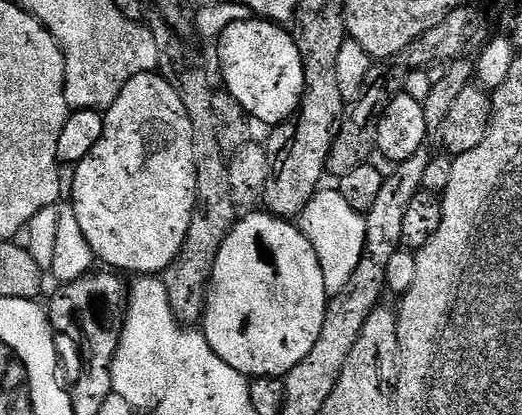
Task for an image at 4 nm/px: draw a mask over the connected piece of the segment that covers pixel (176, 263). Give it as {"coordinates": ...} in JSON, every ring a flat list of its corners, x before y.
{"coordinates":[[158,22,152,28,158,51,158,72,178,91,188,110,188,118,194,127,194,155,198,162,198,185,192,222,184,238,180,254,166,267,161,277,168,290,168,300,174,316,183,326,194,326,206,315,206,292,210,289,212,270,220,254,220,246,228,238,236,223,234,216,234,199,236,193,230,175,230,164,220,146,216,134,216,110,212,110,212,98,215,89,210,88,210,76,202,69,200,61,194,57,187,41,179,36,169,24]]}

